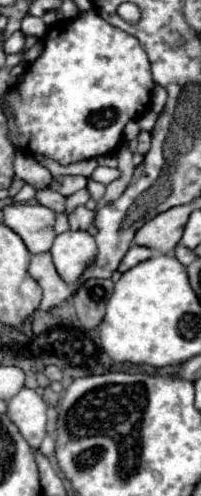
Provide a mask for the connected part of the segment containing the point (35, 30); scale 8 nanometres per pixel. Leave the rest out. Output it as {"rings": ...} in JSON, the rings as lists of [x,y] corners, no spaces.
{"rings":[[[25,16],[23,18],[23,26],[21,26],[21,30],[23,30],[23,34],[25,36],[43,36],[45,34],[45,30],[47,30],[47,26],[45,26],[45,22],[41,20],[41,18],[35,18],[35,16]]]}

